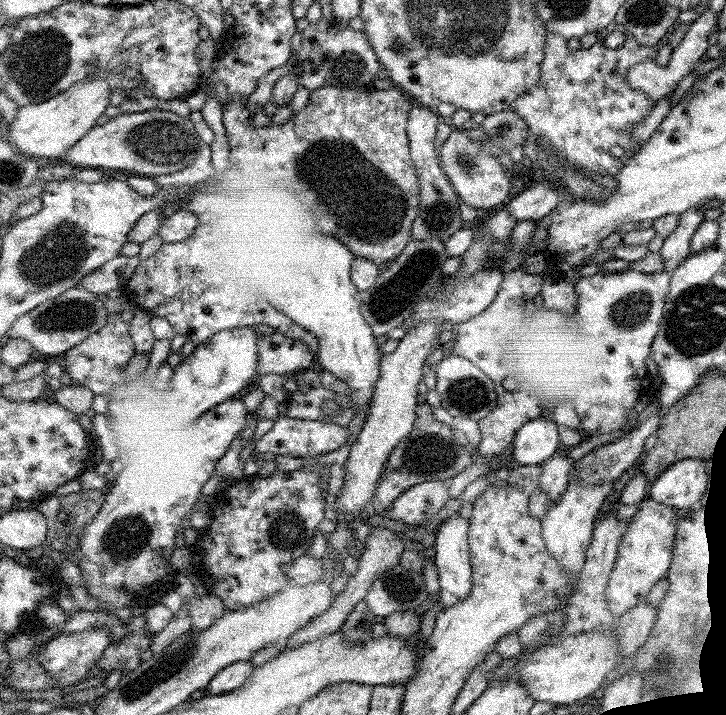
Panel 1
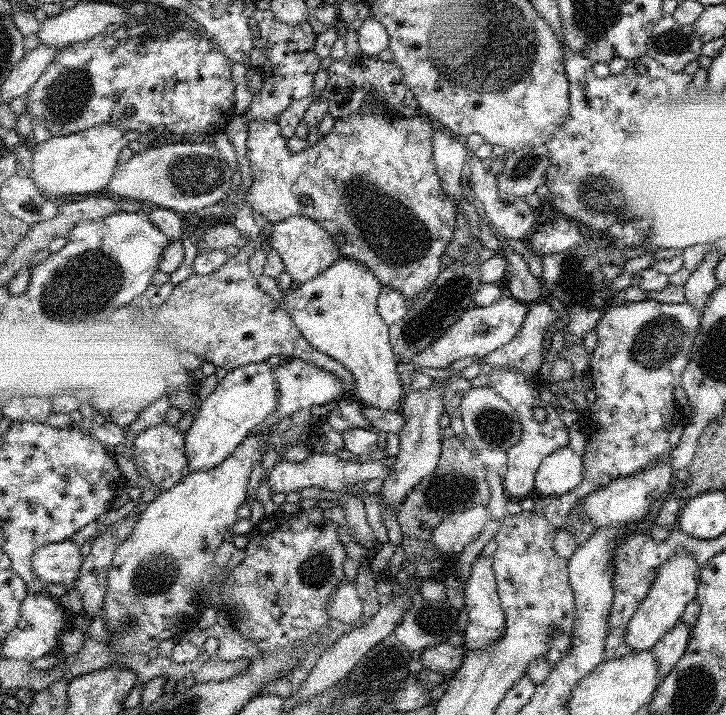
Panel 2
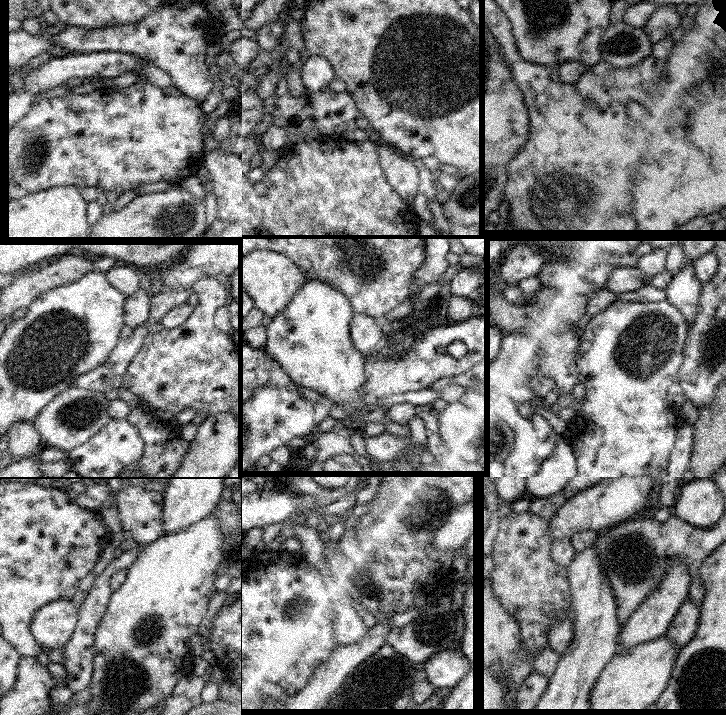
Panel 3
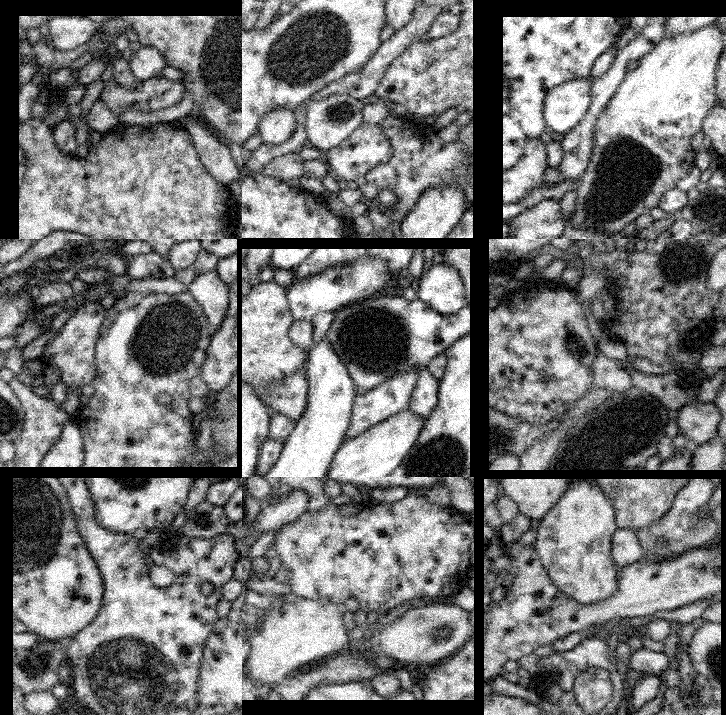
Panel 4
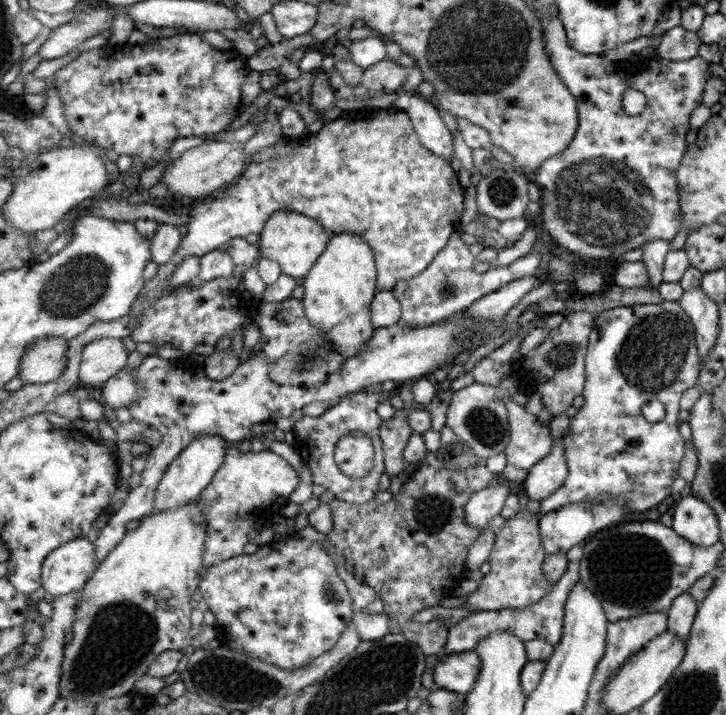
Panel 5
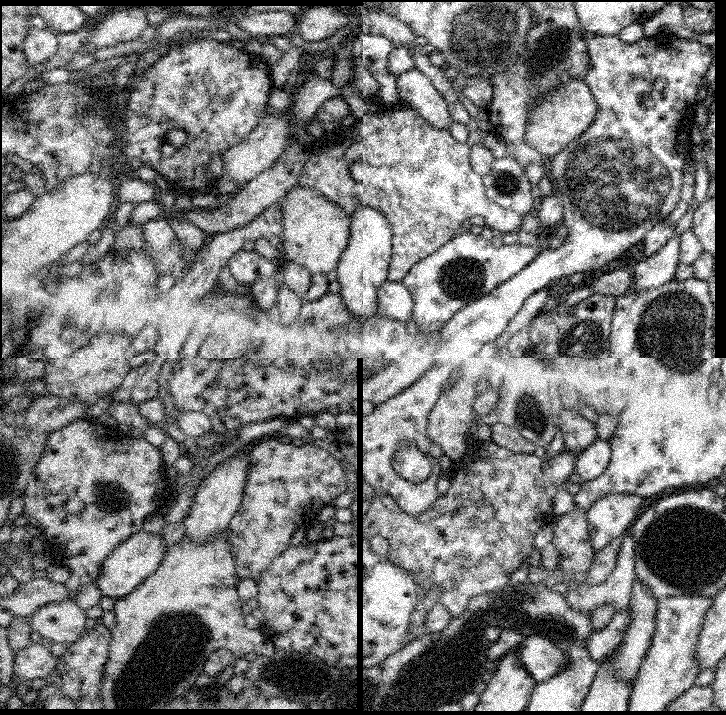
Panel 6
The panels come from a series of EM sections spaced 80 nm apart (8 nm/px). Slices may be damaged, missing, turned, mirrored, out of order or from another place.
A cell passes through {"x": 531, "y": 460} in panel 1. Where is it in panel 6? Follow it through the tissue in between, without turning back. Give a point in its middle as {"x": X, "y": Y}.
{"x": 591, "y": 464}

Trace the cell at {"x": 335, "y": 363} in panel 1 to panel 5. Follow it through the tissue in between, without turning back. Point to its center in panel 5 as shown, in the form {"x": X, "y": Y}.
{"x": 340, "y": 291}

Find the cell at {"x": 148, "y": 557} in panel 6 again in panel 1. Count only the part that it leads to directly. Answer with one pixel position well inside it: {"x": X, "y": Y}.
{"x": 22, "y": 530}

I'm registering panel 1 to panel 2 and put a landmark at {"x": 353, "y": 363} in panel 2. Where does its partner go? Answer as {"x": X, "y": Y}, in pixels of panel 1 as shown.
{"x": 324, "y": 332}

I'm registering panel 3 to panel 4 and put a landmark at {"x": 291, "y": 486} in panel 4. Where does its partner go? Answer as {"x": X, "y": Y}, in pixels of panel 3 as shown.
{"x": 20, "y": 83}

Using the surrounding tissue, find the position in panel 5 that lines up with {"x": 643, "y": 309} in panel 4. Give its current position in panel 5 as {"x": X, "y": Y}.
{"x": 396, "y": 555}

